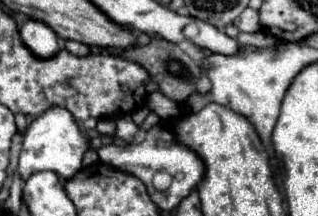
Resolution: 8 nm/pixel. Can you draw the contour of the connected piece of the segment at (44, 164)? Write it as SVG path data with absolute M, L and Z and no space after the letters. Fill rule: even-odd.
M52 107L40 117L36 117L34 123L28 127L20 153L18 175L22 179L28 179L30 175L34 175L34 171L56 171L64 179L70 179L82 167L82 153L86 149L88 149L88 141L80 133L72 115L62 107Z

